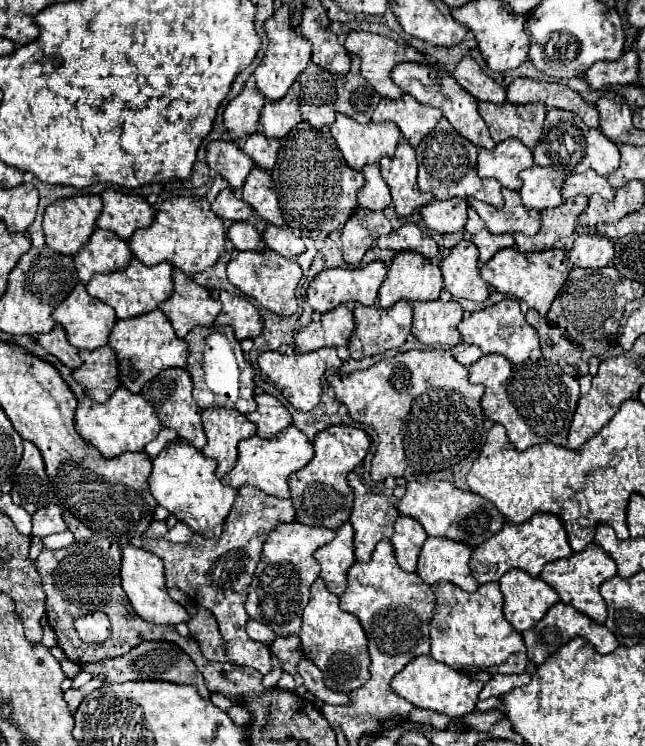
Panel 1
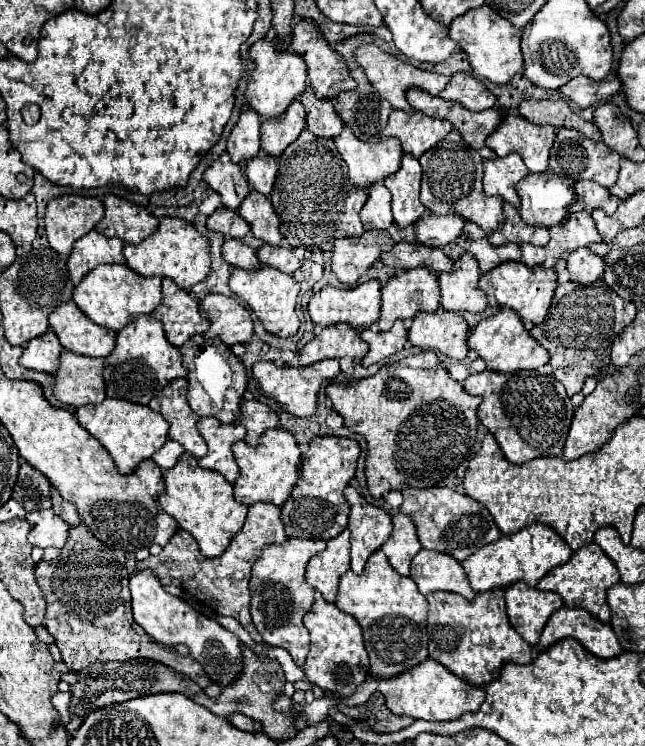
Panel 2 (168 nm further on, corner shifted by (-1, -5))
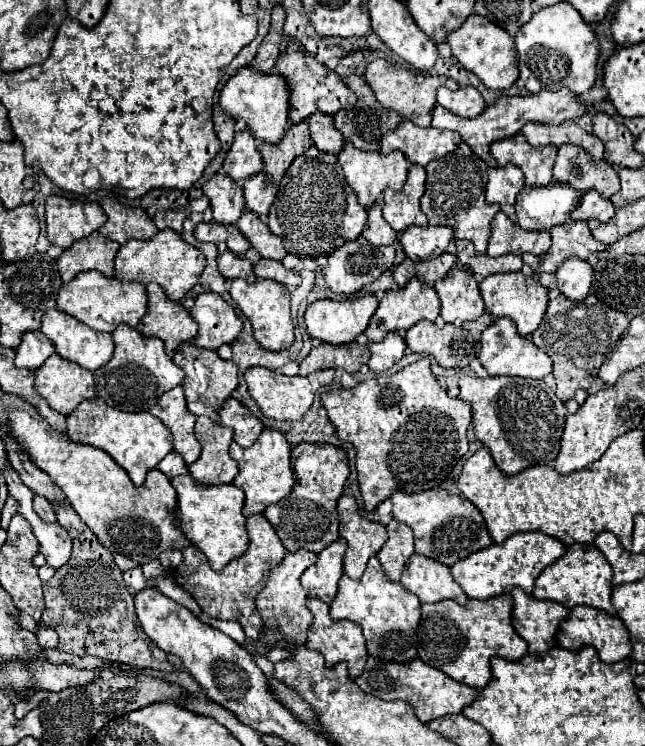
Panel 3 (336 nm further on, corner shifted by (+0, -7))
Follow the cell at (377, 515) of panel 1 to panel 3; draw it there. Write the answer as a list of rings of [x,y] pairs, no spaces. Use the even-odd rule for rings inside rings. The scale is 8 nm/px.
[[[341,496],[337,504],[339,534],[347,540],[347,554],[343,560],[343,572],[359,580],[365,572],[367,560],[375,556],[387,542],[387,530],[379,522],[369,522],[359,514],[359,506],[353,496]]]

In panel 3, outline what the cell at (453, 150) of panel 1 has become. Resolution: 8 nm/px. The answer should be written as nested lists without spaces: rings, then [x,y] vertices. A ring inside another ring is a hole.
[[[461,144],[455,156],[445,156],[433,160],[427,166],[427,184],[421,198],[421,210],[431,226],[449,226],[453,230],[453,240],[469,240],[475,244],[477,254],[485,254],[487,238],[491,232],[493,216],[499,212],[497,204],[485,202],[485,180],[487,166],[477,158],[469,146]]]

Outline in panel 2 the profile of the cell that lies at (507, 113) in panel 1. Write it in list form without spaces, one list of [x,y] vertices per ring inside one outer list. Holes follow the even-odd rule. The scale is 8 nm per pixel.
[[[504,114],[498,128],[486,138],[486,146],[498,156],[518,152],[530,172],[546,172],[554,136],[554,126],[534,126],[522,116]]]

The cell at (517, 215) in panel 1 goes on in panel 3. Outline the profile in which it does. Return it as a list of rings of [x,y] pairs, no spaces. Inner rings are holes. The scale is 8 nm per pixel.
[[[499,212],[491,224],[487,256],[503,254],[535,254],[541,256],[551,248],[549,232],[527,232],[521,226],[513,224],[503,212]]]

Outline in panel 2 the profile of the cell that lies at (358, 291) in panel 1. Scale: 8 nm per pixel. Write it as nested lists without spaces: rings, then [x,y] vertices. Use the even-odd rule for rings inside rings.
[[[368,280],[354,288],[334,288],[324,286],[320,292],[316,292],[308,302],[308,314],[314,324],[330,326],[336,322],[348,322],[352,328],[368,328],[374,320],[380,316],[380,282]]]

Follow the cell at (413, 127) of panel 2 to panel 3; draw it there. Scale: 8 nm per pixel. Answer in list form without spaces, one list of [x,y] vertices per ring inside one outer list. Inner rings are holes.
[[[409,120],[383,136],[381,154],[389,154],[399,150],[413,164],[427,166],[431,160],[437,160],[449,152],[453,152],[461,144],[461,136],[451,130],[437,130],[433,126],[421,128]]]

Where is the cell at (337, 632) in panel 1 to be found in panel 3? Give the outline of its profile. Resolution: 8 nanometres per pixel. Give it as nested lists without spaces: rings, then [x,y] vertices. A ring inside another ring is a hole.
[[[307,598],[307,608],[313,614],[313,624],[309,628],[307,646],[325,656],[327,668],[333,668],[337,662],[347,662],[349,678],[357,678],[365,666],[365,660],[367,660],[367,648],[365,648],[365,638],[363,638],[361,626],[357,626],[349,620],[339,620],[339,622],[333,620],[329,616],[329,606],[317,598]]]

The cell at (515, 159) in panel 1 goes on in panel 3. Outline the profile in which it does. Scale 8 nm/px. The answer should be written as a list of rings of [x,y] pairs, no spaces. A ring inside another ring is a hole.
[[[507,164],[505,168],[489,168],[487,174],[489,174],[489,182],[487,182],[485,200],[489,204],[499,204],[501,212],[505,212],[513,222],[517,222],[515,198],[525,186],[521,170],[513,164]]]

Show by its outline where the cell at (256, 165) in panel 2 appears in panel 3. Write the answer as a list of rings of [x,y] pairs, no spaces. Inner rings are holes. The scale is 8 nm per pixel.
[[[257,174],[253,178],[247,178],[243,184],[243,196],[245,196],[245,208],[257,216],[267,216],[269,208],[275,200],[277,188],[275,184],[269,184],[265,176]]]

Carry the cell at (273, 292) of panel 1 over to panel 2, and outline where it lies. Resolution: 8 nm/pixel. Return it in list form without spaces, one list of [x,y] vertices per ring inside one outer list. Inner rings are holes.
[[[262,266],[258,270],[238,270],[234,268],[230,276],[230,290],[240,296],[252,312],[260,318],[264,328],[280,338],[294,336],[298,330],[298,316],[296,316],[296,298],[300,292],[300,284],[290,276],[280,272],[272,266]]]

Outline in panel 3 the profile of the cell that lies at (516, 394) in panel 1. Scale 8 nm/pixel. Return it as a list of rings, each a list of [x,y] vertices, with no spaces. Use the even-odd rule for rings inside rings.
[[[463,376],[459,380],[459,388],[461,388],[459,398],[471,404],[471,418],[473,418],[473,430],[477,440],[481,440],[489,448],[497,468],[503,474],[511,476],[535,464],[555,462],[559,454],[559,442],[561,442],[567,412],[563,402],[555,396],[555,392],[543,380],[529,380],[529,378],[515,378],[515,376],[493,376],[493,378]]]

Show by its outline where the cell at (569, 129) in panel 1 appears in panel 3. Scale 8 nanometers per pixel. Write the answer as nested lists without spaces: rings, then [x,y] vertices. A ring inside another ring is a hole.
[[[563,144],[553,168],[553,182],[569,184],[581,192],[597,190],[603,198],[619,192],[619,176],[605,160],[591,160],[581,148]]]

